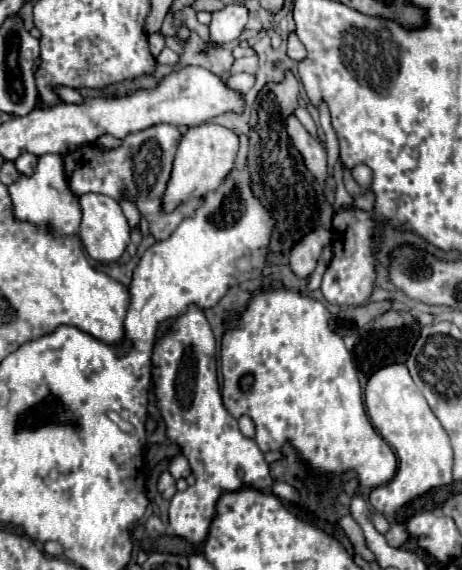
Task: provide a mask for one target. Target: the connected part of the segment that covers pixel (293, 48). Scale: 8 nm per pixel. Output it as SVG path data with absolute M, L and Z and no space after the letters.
M295 32L288 36L287 55L290 59L300 61L307 55L307 51Z

